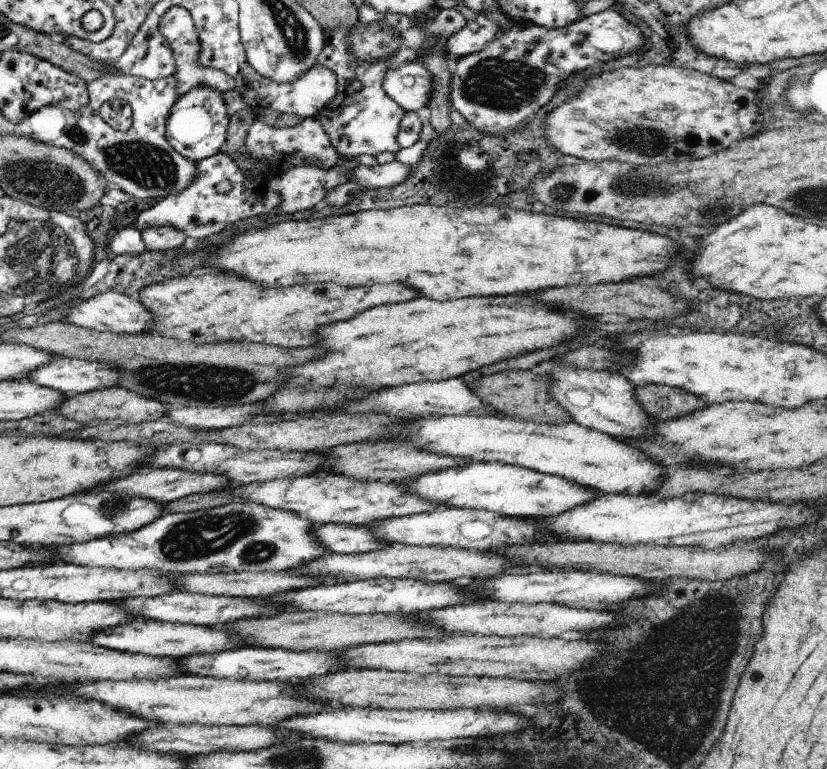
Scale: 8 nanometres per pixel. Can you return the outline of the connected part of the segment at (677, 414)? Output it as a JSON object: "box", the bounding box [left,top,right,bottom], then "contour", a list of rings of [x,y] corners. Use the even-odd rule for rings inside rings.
{"box":[634,384,708,422],"contour":[[[649,384],[635,388],[634,392],[640,406],[658,422],[676,420],[696,410],[708,408],[706,402],[702,402],[697,396],[680,388],[662,384]]]}

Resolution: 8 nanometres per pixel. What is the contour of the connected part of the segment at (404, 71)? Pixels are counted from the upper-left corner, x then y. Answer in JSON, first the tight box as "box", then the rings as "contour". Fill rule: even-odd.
{"box":[382,62,434,111],"contour":[[[407,62],[398,65],[384,74],[382,84],[386,94],[404,111],[430,106],[434,78],[422,64]]]}

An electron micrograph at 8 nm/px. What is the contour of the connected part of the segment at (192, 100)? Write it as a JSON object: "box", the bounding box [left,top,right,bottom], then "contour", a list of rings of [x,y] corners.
{"box":[166,86,230,163],"contour":[[[196,86],[181,95],[172,106],[166,121],[166,138],[176,152],[197,163],[222,152],[230,119],[224,94],[220,90],[212,90],[210,86]]]}

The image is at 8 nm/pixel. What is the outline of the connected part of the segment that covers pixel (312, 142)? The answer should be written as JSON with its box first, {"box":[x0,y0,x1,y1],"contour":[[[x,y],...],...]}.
{"box":[245,117,341,176],"contour":[[[306,117],[296,126],[279,129],[256,119],[248,130],[245,147],[254,160],[264,162],[268,176],[286,172],[292,166],[315,166],[329,170],[341,162],[328,134],[315,117]]]}

